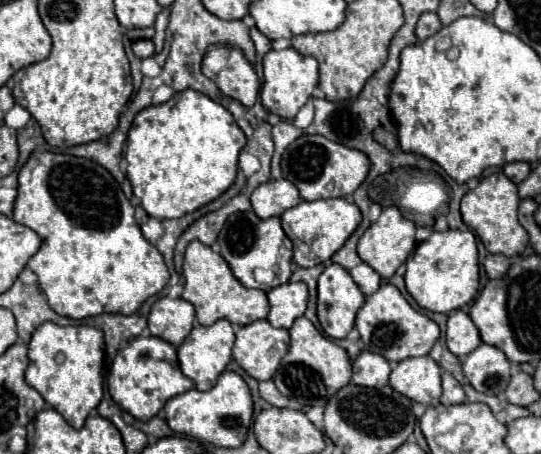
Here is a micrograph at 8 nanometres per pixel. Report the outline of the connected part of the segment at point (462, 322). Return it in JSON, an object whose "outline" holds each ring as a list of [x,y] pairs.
{"outline":[[[462,310],[450,312],[446,344],[448,344],[448,350],[460,358],[468,356],[482,344],[482,338],[480,338],[480,334],[476,334],[476,324],[472,322],[470,314],[466,314]]]}

